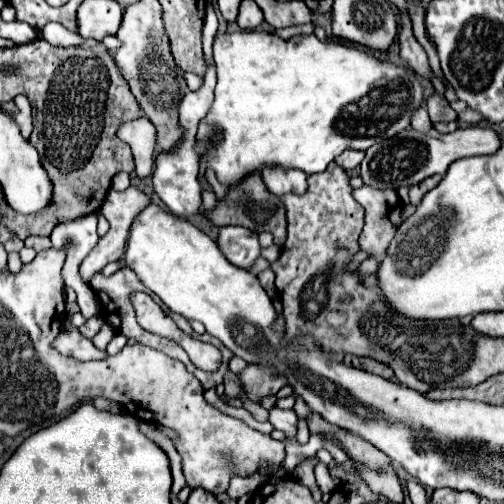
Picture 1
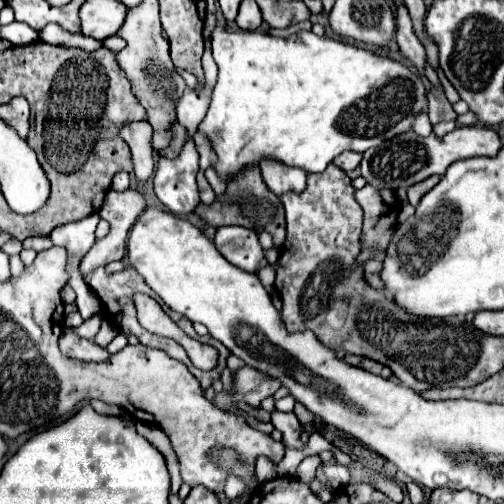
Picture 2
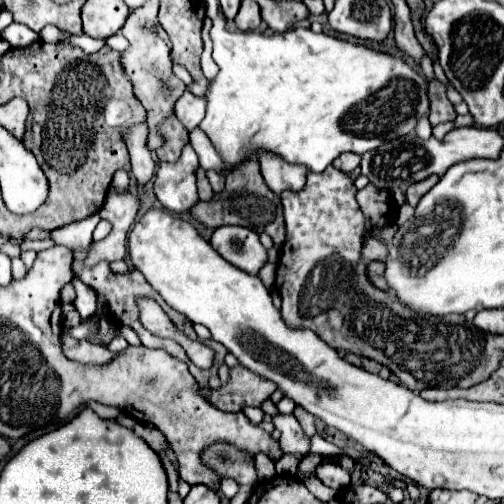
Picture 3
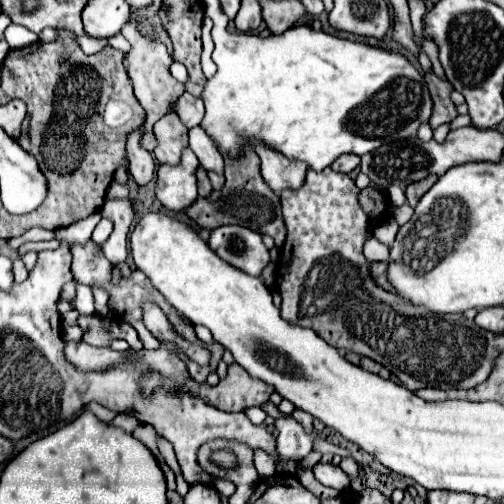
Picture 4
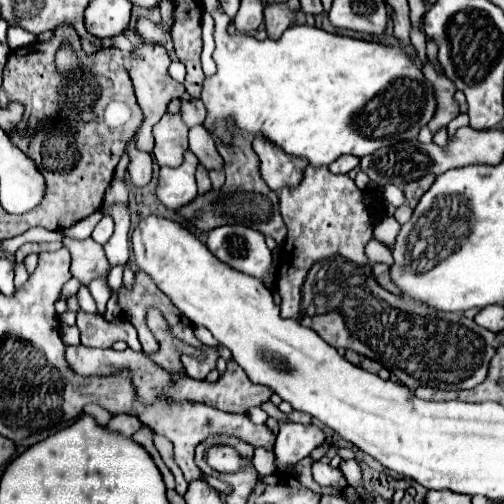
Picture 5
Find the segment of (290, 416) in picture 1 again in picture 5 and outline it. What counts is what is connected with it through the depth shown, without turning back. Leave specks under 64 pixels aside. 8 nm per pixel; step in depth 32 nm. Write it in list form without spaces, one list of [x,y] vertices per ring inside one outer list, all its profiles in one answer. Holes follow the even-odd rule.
[[[278,422],[278,438],[274,446],[276,466],[300,462],[324,440],[326,440],[324,432],[314,424],[304,426],[296,422]]]

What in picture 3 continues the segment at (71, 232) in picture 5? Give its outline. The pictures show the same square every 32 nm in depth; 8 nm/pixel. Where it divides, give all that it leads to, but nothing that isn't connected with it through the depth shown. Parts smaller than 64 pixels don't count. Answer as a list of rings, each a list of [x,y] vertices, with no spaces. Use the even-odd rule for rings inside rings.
[[[94,214],[94,218],[84,218],[80,222],[56,228],[52,232],[52,240],[56,244],[60,244],[60,246],[70,248],[72,252],[74,250],[88,250],[90,244],[94,242],[92,240],[92,232],[94,232],[94,228],[96,228],[98,222],[100,222],[100,216]]]

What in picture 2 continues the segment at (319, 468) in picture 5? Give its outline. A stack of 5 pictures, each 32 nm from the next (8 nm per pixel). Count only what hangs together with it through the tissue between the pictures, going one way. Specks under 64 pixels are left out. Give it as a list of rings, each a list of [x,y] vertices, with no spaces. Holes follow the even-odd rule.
[[[336,462],[324,464],[324,472],[326,472],[328,482],[332,484],[334,490],[340,488],[340,486],[344,486],[344,484],[348,484],[348,480],[350,480],[348,468],[346,468],[346,466],[340,466],[340,464],[336,464]]]

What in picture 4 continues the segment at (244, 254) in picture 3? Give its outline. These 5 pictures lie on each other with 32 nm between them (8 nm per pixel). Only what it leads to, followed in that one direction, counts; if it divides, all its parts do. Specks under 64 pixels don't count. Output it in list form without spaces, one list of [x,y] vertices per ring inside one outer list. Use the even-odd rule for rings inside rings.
[[[220,226],[212,230],[208,246],[222,260],[250,276],[260,276],[270,262],[262,236],[244,226]]]

